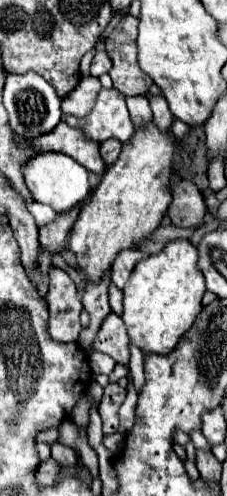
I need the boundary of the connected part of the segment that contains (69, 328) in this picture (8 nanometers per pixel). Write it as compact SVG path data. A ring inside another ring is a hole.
M51 267L49 293L45 301L49 309L49 335L55 341L77 341L81 333L79 313L83 305L77 297L75 283L59 267Z

